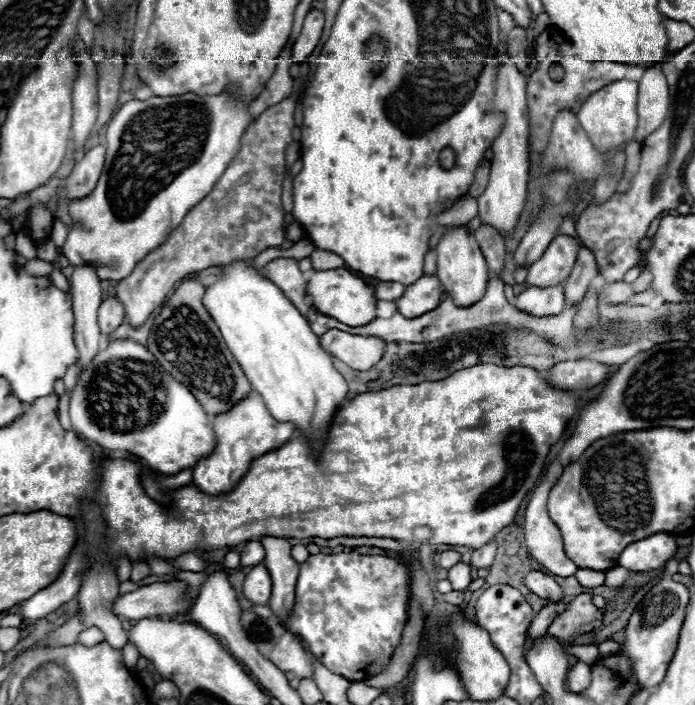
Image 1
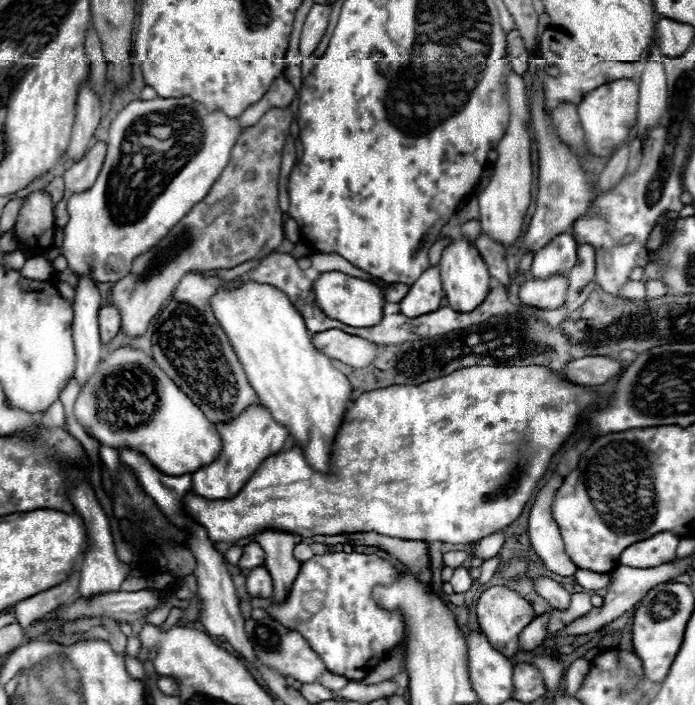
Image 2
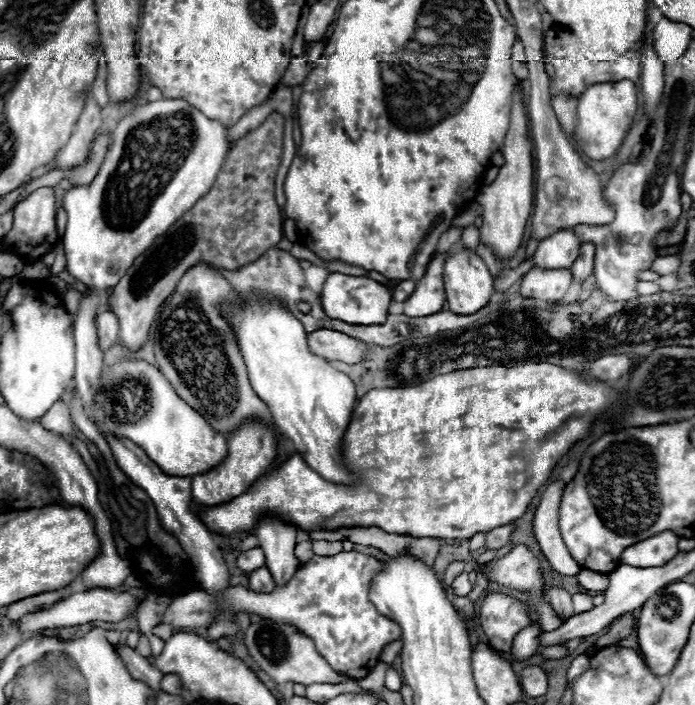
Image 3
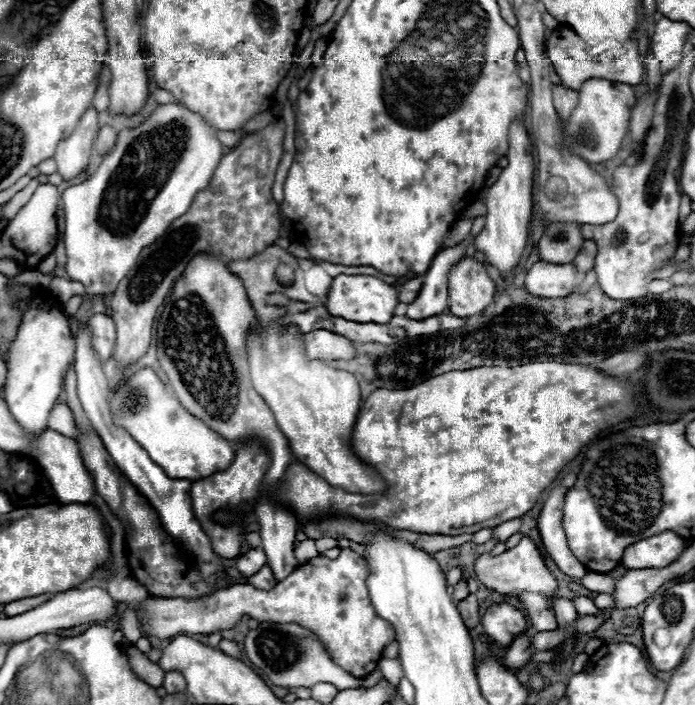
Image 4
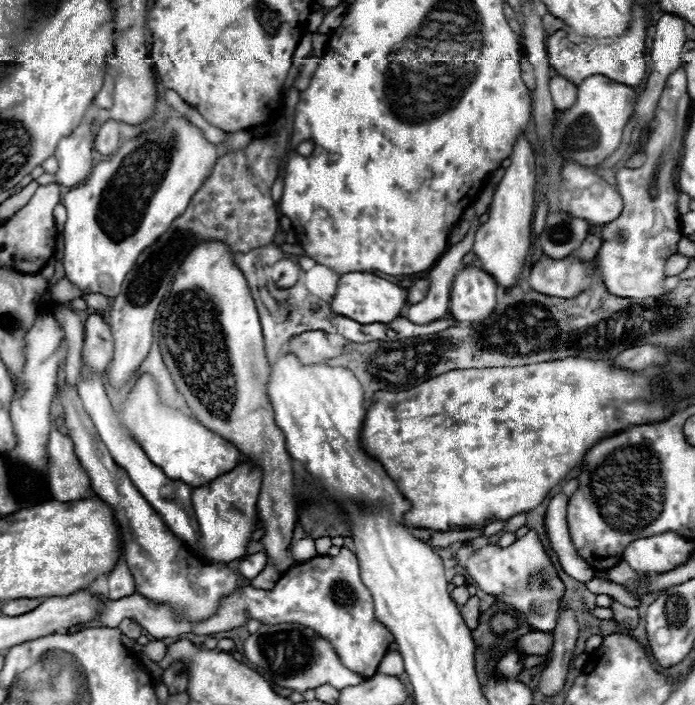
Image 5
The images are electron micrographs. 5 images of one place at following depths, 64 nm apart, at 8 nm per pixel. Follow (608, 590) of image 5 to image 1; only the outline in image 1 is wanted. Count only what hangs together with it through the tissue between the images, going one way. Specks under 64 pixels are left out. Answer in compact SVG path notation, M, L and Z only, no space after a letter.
M578 568L578 572L576 572L576 580L580 582L580 586L586 586L586 588L602 586L604 584L604 578L606 578L606 572L602 572L602 570Z

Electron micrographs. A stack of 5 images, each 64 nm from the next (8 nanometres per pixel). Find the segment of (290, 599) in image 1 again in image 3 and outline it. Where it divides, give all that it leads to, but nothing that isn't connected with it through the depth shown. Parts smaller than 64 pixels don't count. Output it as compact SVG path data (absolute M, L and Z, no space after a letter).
M264 518L254 530L254 536L266 554L266 568L270 570L276 586L290 582L300 568L300 560L294 556L296 528L276 518Z

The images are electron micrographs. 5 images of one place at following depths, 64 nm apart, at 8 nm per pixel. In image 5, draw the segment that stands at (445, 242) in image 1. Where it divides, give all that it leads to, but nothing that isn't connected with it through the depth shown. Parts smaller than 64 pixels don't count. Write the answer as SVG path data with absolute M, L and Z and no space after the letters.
M466 266L462 268L452 284L452 294L450 294L450 314L464 322L470 320L474 324L480 324L484 318L488 318L492 314L492 308L496 306L496 280L486 274L482 268L478 266Z

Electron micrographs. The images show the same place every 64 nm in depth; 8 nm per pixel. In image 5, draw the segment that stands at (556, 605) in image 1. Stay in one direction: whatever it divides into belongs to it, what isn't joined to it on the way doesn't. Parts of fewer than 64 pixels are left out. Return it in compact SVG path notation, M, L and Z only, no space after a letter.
M512 650L512 652L508 652L506 656L502 656L502 658L498 660L496 672L498 672L500 676L506 676L506 678L516 678L516 676L522 672L522 668L524 668L524 660L526 660L524 654Z

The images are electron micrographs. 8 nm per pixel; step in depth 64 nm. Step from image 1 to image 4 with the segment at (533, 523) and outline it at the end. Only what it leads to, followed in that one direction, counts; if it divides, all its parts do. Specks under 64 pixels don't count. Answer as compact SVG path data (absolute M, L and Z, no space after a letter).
M554 486L550 490L550 494L544 500L544 506L540 510L540 516L538 516L538 532L542 538L542 546L548 552L548 556L554 560L554 564L564 574L568 574L572 578L582 578L588 572L588 568L584 568L584 564L580 564L576 560L576 556L572 556L568 542L566 542L564 528L562 528L564 496L566 496L564 486Z

